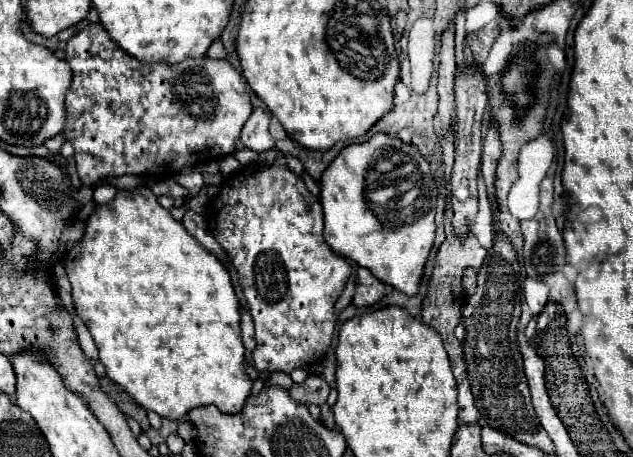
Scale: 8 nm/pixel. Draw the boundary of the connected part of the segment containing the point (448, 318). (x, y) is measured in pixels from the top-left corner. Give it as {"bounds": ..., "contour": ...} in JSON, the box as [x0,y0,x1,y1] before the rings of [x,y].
{"bounds":[421,212,487,424],"contour":[[[445,212],[445,234],[447,234],[447,238],[445,238],[445,242],[443,242],[439,254],[437,254],[437,266],[435,266],[431,282],[429,282],[429,294],[427,294],[425,302],[423,302],[421,318],[423,318],[423,322],[427,326],[431,326],[433,330],[439,332],[439,336],[443,338],[445,350],[449,354],[451,368],[453,368],[453,374],[455,374],[455,380],[457,380],[457,388],[459,388],[459,424],[475,424],[479,420],[479,412],[477,412],[477,408],[473,404],[473,394],[471,394],[471,388],[469,388],[467,372],[465,372],[463,344],[455,338],[453,328],[459,324],[461,308],[465,304],[465,294],[463,294],[463,286],[461,286],[463,270],[469,268],[469,266],[473,270],[479,270],[487,252],[479,246],[475,236],[465,236],[465,238],[457,236],[457,232],[451,226],[451,214],[449,212]]]}

